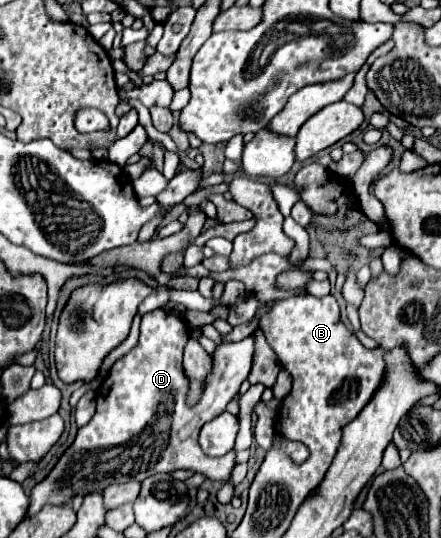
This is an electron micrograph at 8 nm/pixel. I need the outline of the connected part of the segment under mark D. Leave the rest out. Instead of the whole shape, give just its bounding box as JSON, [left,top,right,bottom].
[28,310,254,516]

